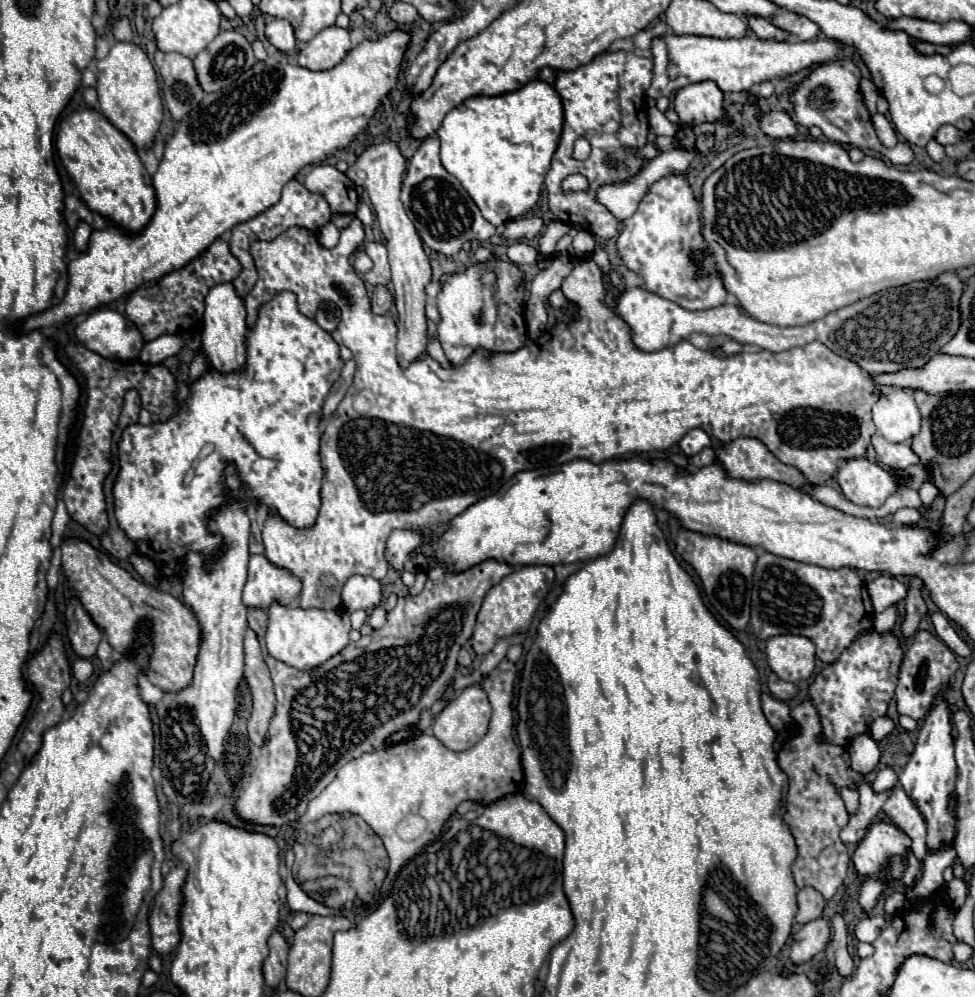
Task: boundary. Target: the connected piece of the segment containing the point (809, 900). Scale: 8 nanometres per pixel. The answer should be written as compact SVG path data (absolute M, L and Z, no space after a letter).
M809 888L797 890L797 904L799 904L799 912L795 916L795 922L799 922L799 924L807 924L813 918L819 918L825 908L825 900L821 898L821 894L817 894L817 890L809 890Z

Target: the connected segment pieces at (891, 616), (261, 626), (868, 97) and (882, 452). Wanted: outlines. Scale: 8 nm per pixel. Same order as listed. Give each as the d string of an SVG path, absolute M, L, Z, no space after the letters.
M891 604L885 612L881 612L881 614L875 616L875 628L877 628L877 632L891 630L895 626L895 622L897 622L897 604Z
M249 608L247 610L249 614L249 626L257 632L259 638L265 636L265 630L267 630L267 612L261 610L261 608Z
M862 78L860 81L860 91L865 98L865 106L867 106L867 110L871 112L871 114L875 114L877 110L875 110L875 102L877 102L877 98L879 98L879 90L877 90L877 86L871 82L869 78Z
M881 434L873 436L873 448L881 462L889 468L906 469L913 462L917 462L917 456L913 454L910 446L906 444L891 444Z

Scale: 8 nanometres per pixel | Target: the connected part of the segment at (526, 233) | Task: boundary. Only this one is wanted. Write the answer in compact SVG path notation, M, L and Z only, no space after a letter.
M517 218L505 224L505 230L501 234L503 240L521 240L521 238L535 238L533 232L541 232L543 218Z

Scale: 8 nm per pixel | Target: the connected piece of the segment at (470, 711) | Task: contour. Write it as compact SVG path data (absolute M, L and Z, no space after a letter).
M467 686L465 690L461 690L461 694L455 700L451 700L445 706L445 710L439 716L435 716L431 728L433 728L435 738L445 748L461 752L461 750L469 750L473 744L477 744L485 736L489 718L491 718L491 706L489 706L489 700L487 700L487 694L483 692L483 688L481 686Z

